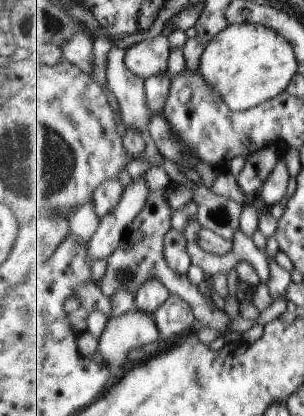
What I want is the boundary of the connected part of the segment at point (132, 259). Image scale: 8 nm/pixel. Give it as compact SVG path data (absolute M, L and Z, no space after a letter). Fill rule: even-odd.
M165 185L164 188L156 188L150 193L148 204L127 228L127 238L122 239L116 252L108 258L106 274L100 280L100 288L109 299L120 290L128 290L135 296L144 282L148 282L150 278L158 278L162 284L166 284L166 288L170 290L171 294L181 296L190 304L195 319L203 327L218 330L223 335L228 334L230 328L234 326L230 316L223 310L216 308L211 298L205 298L198 290L198 286L192 284L186 274L178 274L176 270L172 270L172 266L166 260L164 254L166 234L172 228L172 214L175 211L167 190Z

